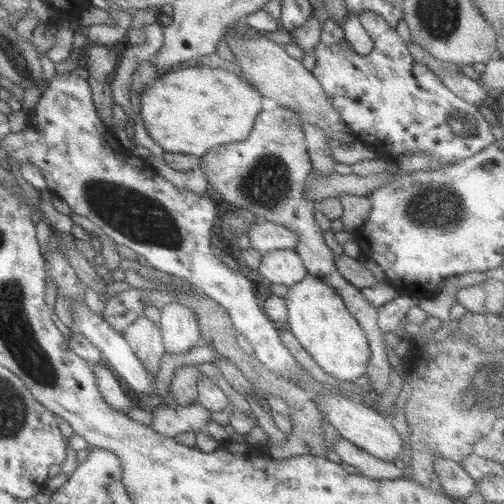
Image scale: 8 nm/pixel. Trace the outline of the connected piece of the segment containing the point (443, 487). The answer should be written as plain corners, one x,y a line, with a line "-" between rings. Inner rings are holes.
436,458
433,463
433,472
437,475
441,493
455,499
457,503
463,503
463,500
476,490
476,481
457,462

